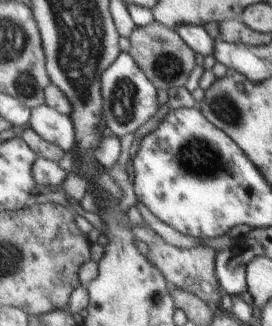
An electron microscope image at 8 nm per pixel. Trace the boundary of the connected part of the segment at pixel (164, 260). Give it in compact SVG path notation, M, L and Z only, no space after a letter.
M144 222L133 225L132 232L134 232L137 240L148 245L147 259L158 268L171 286L184 292L192 293L205 303L221 300L223 291L216 276L215 256L217 252L213 248L200 246L191 249L181 249L170 245Z

